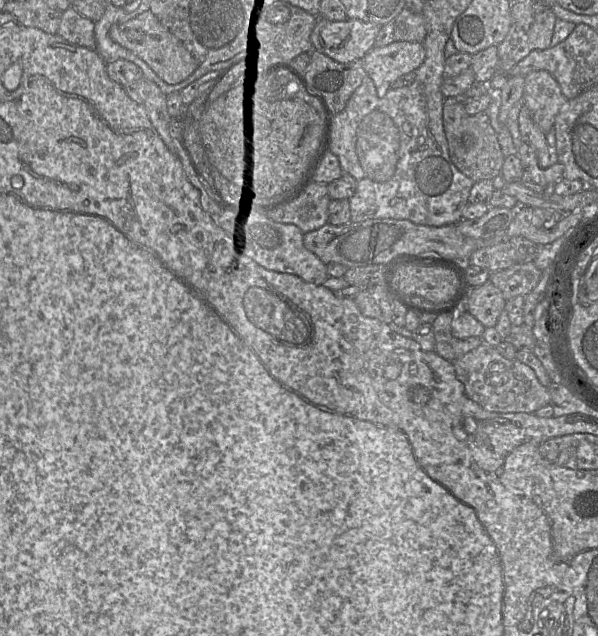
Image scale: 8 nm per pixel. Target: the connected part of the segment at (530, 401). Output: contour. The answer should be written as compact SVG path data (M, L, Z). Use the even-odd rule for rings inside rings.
M482 343L453 363L456 377L465 387L466 395L484 410L497 413L534 413L551 404L551 396L535 372L517 359L503 357L494 346Z

